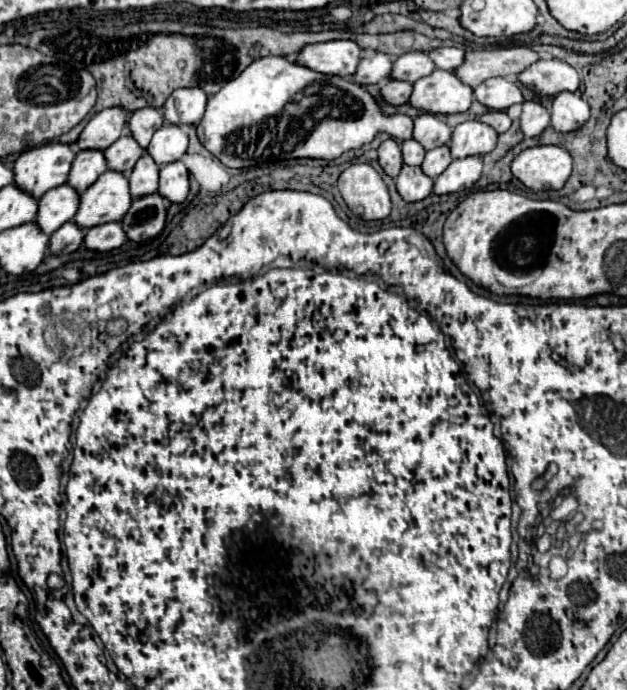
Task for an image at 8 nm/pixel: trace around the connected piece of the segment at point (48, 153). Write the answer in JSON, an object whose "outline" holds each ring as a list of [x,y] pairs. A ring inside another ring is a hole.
{"outline":[[[60,142],[30,148],[14,162],[14,182],[16,186],[24,186],[28,194],[40,198],[48,190],[66,184],[74,156],[72,146]]]}

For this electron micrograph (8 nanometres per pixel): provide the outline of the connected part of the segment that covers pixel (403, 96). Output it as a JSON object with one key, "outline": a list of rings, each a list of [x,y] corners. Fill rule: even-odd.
{"outline":[[[386,80],[380,84],[380,96],[390,104],[390,106],[400,106],[406,104],[412,94],[412,84],[410,82],[400,82],[400,80]]]}

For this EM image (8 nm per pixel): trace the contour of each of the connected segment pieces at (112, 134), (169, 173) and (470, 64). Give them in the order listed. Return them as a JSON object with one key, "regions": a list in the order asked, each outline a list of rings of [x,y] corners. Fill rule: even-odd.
{"regions":[[[[108,108],[90,118],[90,122],[80,132],[76,144],[80,150],[106,150],[116,142],[126,128],[128,112],[122,108]]],[[[172,162],[160,168],[158,194],[172,204],[180,204],[188,196],[188,170],[182,162]]],[[[512,46],[512,48],[490,48],[490,50],[466,50],[464,66],[460,70],[452,70],[464,84],[476,88],[480,82],[492,76],[514,78],[530,64],[534,64],[540,56],[528,46]]]]}

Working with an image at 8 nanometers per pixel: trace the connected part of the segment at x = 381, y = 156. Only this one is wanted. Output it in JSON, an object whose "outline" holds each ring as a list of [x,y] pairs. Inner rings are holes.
{"outline":[[[388,138],[388,140],[384,140],[378,146],[378,164],[392,178],[396,178],[400,174],[400,168],[402,168],[402,152],[400,152],[396,140]]]}

